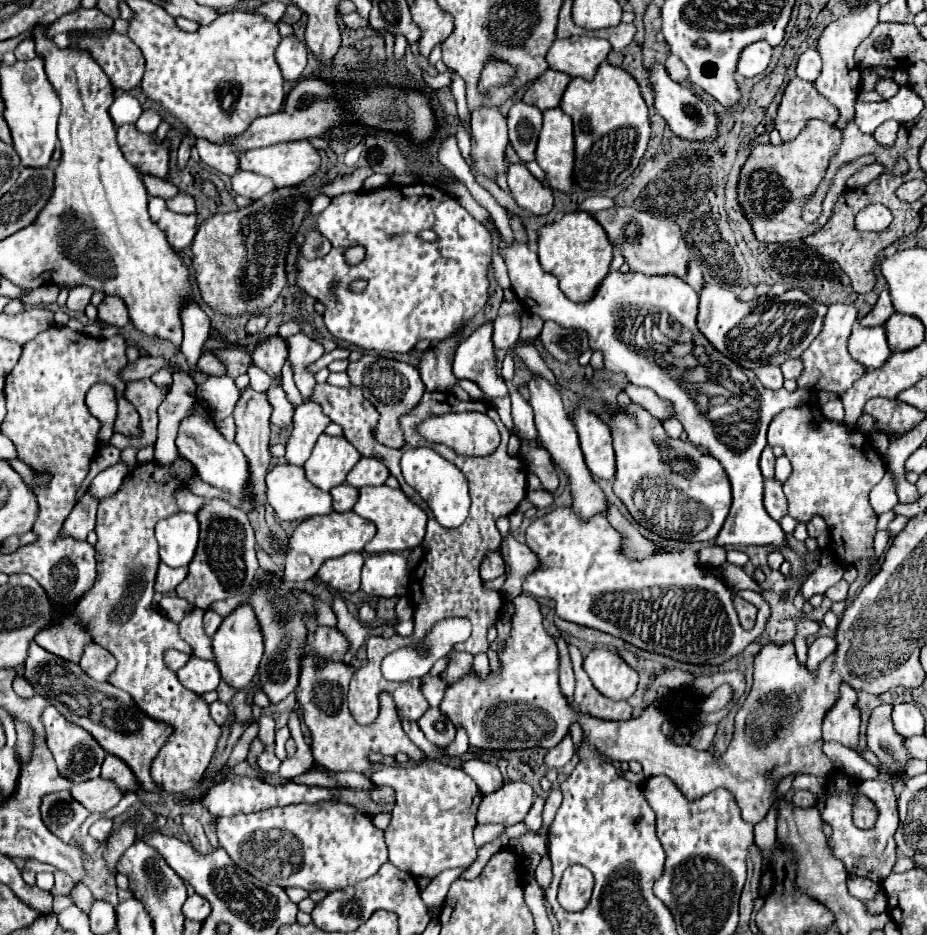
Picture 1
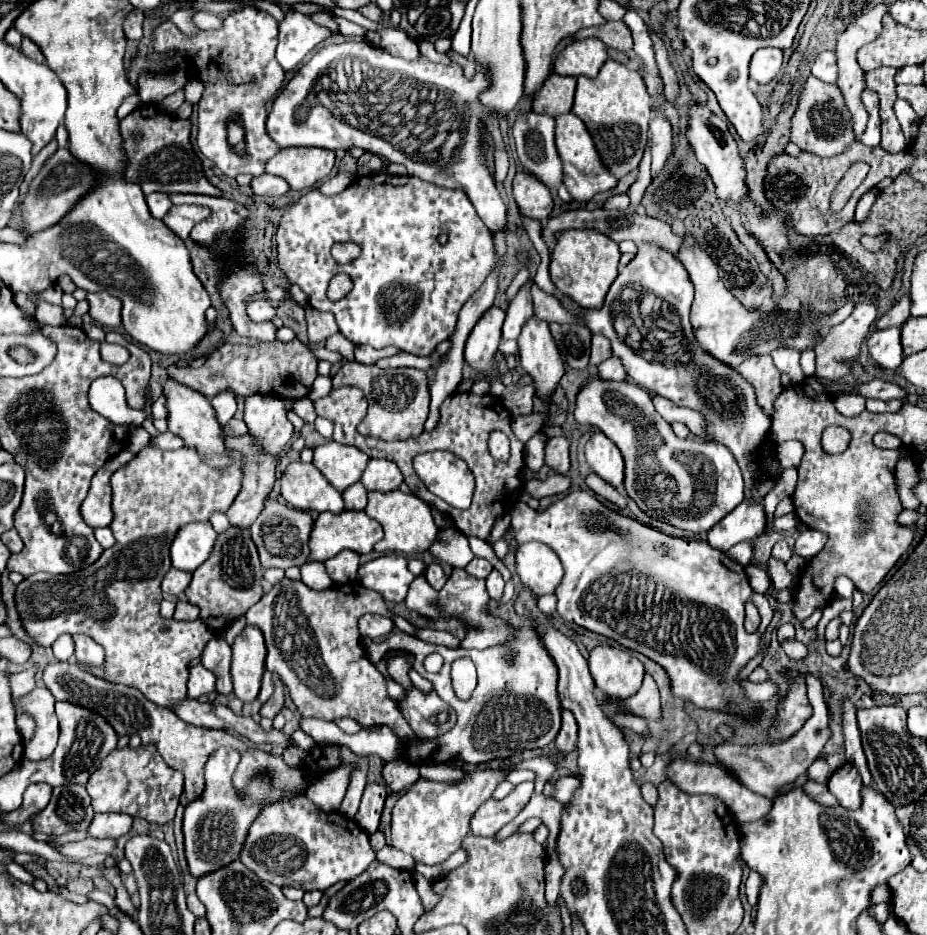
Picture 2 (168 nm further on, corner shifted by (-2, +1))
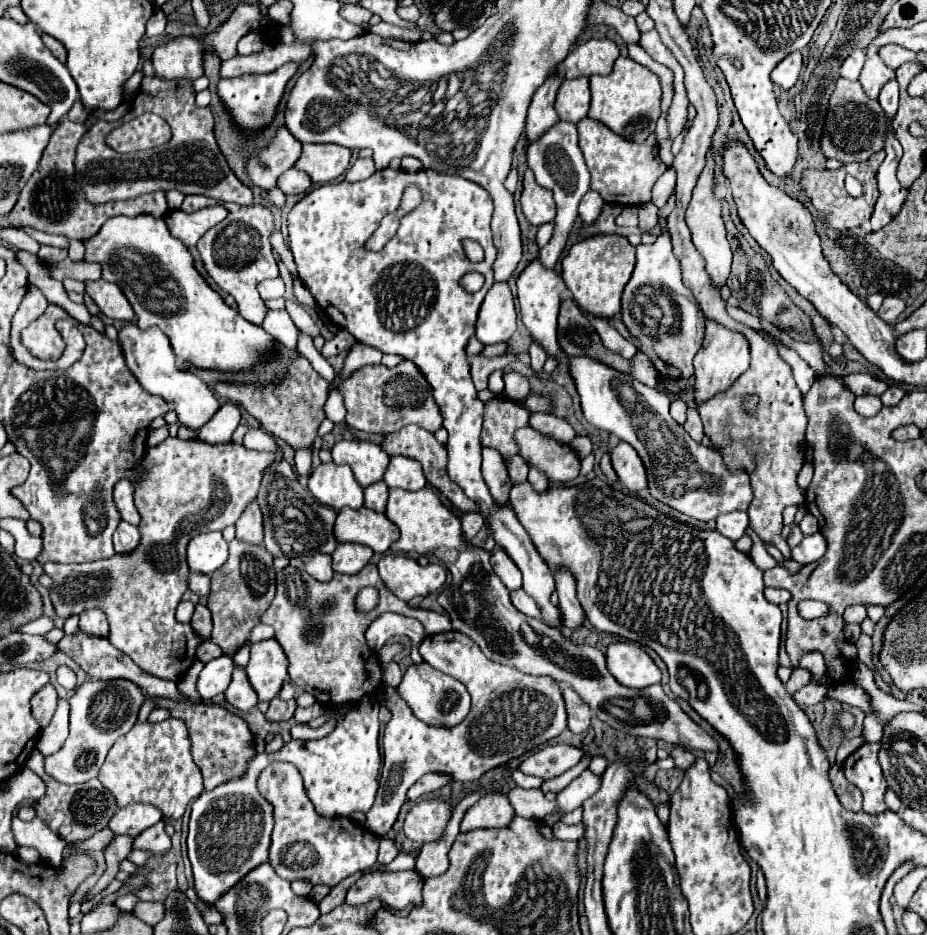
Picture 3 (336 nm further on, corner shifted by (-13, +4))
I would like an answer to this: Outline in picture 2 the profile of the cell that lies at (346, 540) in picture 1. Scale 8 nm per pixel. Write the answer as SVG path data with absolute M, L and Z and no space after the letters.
M342 511L342 513L320 513L314 521L312 533L310 533L310 561L326 561L334 557L336 553L350 549L356 553L370 553L374 543L382 539L382 525L374 519L370 519L364 511Z

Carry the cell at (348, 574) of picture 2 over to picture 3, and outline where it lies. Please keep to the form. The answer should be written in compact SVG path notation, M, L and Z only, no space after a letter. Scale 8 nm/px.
M341 542L331 556L333 556L333 570L335 572L353 574L353 572L359 572L371 560L373 550L369 546Z

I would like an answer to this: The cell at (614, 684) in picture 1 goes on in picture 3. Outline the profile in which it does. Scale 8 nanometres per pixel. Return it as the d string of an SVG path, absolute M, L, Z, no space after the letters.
M615 642L607 648L609 672L619 684L629 688L645 688L661 682L661 670L653 658L633 642Z

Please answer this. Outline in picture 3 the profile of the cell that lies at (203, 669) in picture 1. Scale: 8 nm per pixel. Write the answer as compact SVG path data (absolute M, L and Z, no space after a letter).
M219 656L205 664L205 668L201 670L199 680L197 680L197 692L201 694L201 698L205 702L209 702L213 696L223 694L227 690L233 668L235 668L233 658L229 658L229 656Z

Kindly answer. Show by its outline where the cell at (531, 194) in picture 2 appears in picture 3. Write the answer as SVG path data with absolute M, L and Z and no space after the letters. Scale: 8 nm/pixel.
M531 170L525 172L523 178L523 192L521 192L521 210L527 218L529 224L539 226L545 222L551 222L555 216L555 202L553 202L553 194L545 188L541 188L535 182L535 176Z

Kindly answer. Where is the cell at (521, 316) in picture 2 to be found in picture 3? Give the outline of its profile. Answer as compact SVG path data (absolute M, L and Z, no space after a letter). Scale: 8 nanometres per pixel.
M563 122L557 128L551 128L547 132L547 136L541 136L541 140L537 144L529 144L527 162L529 162L529 168L535 174L537 184L551 190L553 198L557 202L557 216L553 218L553 224L555 224L553 238L545 248L539 250L539 260L547 268L553 268L557 258L561 256L565 244L567 244L573 222L577 220L577 206L579 206L581 198L585 196L585 192L589 190L589 182L591 182L587 164L583 160L583 152L577 144L577 126L569 124L569 122Z

